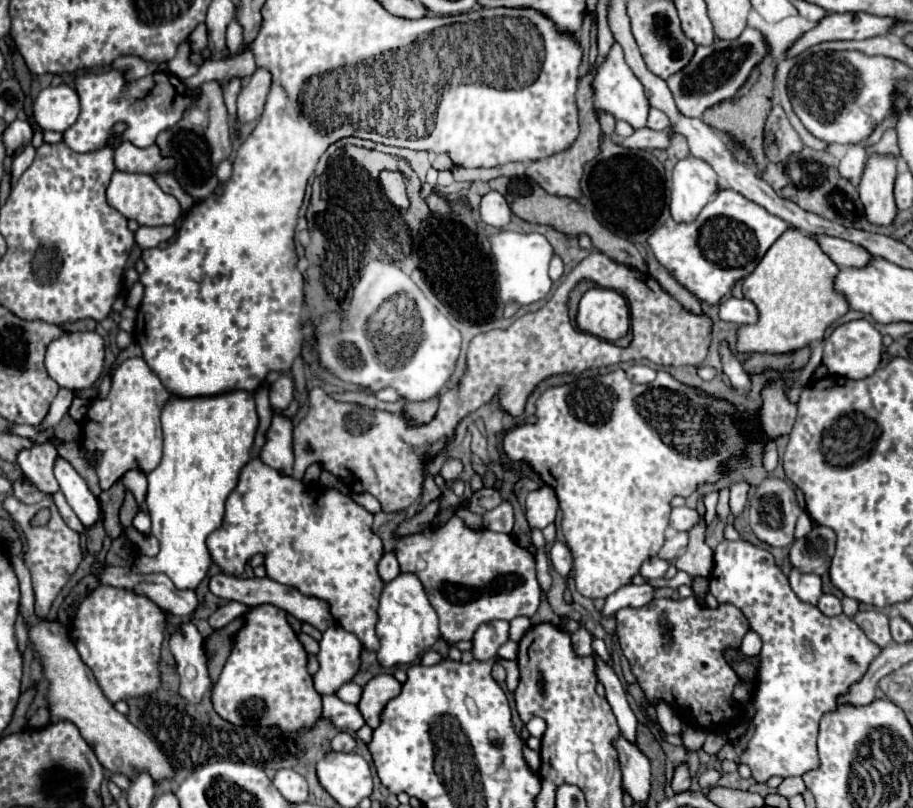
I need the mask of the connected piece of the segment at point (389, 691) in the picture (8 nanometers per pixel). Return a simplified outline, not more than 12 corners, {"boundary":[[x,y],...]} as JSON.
{"boundary":[[388,673],[362,687],[358,709],[372,729],[402,685]]}

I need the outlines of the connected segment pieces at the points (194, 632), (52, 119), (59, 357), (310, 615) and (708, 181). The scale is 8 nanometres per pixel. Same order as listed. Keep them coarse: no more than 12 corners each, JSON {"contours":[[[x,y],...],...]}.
{"contours":[[[192,623],[170,635],[180,695],[198,703],[210,677],[202,635]],[[46,87],[34,101],[42,131],[66,131],[80,115],[78,93]],[[66,333],[48,345],[48,375],[70,391],[104,373],[104,339]],[[210,577],[210,591],[244,605],[270,603],[324,631],[328,605],[268,577]],[[702,159],[678,161],[670,213],[692,223],[718,191]]]}

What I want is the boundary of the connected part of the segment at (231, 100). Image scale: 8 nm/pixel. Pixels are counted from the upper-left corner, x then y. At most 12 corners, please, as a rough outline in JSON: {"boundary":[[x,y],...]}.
{"boundary":[[242,81],[224,85],[224,99],[230,117],[236,119],[236,97]]}

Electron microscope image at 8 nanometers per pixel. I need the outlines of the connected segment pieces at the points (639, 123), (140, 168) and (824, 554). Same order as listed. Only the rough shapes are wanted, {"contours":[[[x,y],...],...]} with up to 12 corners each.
{"contours":[[[612,45],[594,77],[596,109],[646,127],[650,103]],[[122,141],[116,169],[130,173],[172,173],[174,157],[158,145],[136,147]],[[814,525],[792,543],[790,565],[824,575],[834,555],[832,529]]]}

